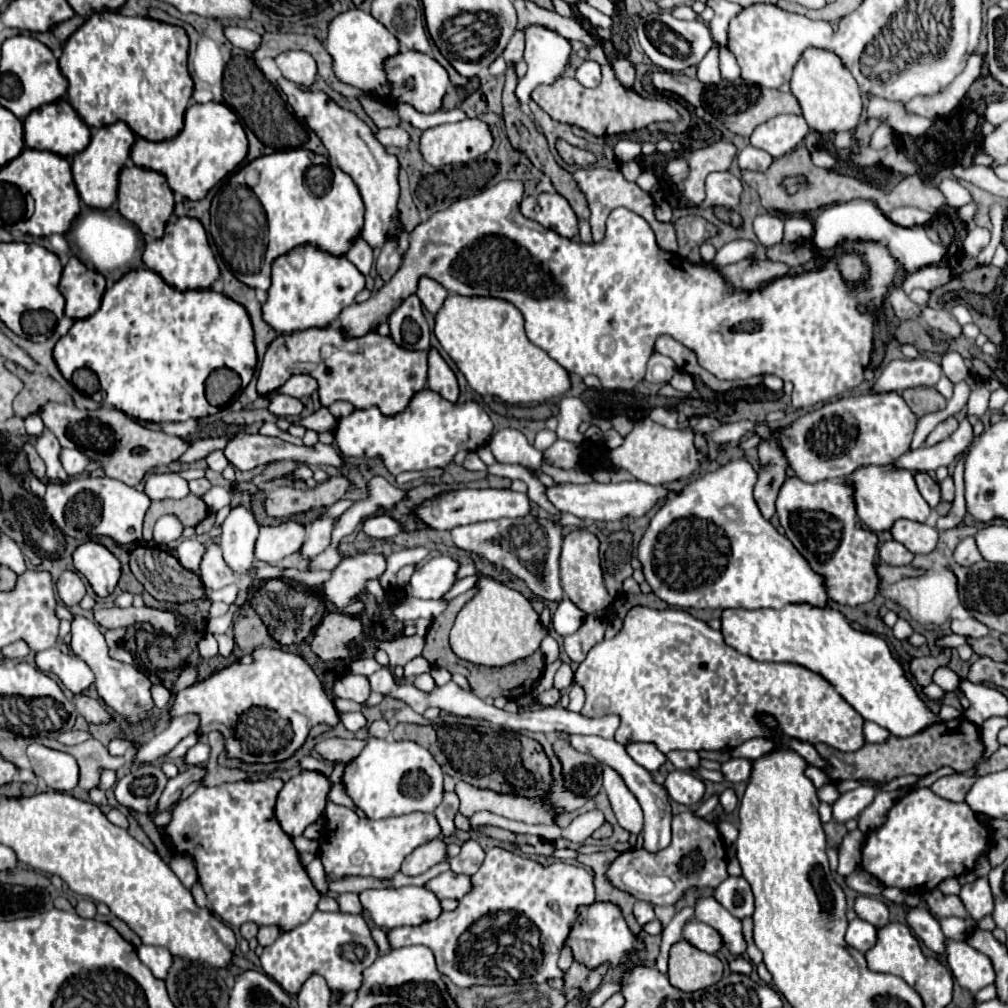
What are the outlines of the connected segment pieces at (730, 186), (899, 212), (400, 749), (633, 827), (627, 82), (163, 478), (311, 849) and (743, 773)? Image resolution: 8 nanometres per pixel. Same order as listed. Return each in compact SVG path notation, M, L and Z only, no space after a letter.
M715 171L707 175L705 191L707 191L705 205L711 205L711 207L723 205L727 209L737 209L743 187L741 187L741 179L735 177L733 173Z
M901 207L901 209L895 209L893 213L889 213L889 219L901 227L915 227L915 225L931 223L933 215L925 213L921 209L915 209L915 207Z
M369 739L365 749L345 765L345 793L369 819L399 817L413 811L433 813L443 797L443 771L433 755L413 741Z
M611 767L603 769L603 787L607 791L607 797L611 801L611 807L613 807L613 813L617 817L619 825L623 829L627 829L629 833L639 835L643 829L641 805L637 803L633 793L629 793L625 781L619 779L615 769L611 769Z
M619 57L619 59L613 63L613 69L615 69L617 79L619 79L625 87L633 87L633 83L635 83L635 65L633 65L629 59Z
M149 473L145 479L145 495L151 501L183 499L189 495L189 485L177 473Z
M293 837L293 843L299 853L317 853L317 841L307 837Z
M731 757L729 761L725 761L721 765L721 773L723 773L723 779L725 781L731 781L731 783L747 781L749 779L749 773L751 773L751 763L749 763L749 759Z

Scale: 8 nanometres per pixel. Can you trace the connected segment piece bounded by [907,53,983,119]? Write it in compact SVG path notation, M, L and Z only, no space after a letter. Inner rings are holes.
M973 53L973 57L969 57L969 61L967 61L965 71L947 89L931 95L931 97L927 97L927 95L915 97L907 103L907 109L911 113L921 113L923 117L929 117L929 119L949 115L959 105L959 101L965 97L969 85L979 77L981 67L983 67L983 55Z

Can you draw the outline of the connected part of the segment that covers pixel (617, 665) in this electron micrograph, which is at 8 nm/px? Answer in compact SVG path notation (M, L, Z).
M633 607L625 617L621 633L597 643L589 651L587 659L579 663L573 673L573 681L585 691L589 717L603 717L605 713L617 713L621 717L621 725L615 733L615 739L621 741L621 745L627 741L651 741L663 753L673 749L731 751L747 739L773 735L757 721L757 713L775 715L781 735L807 741L811 745L827 743L841 751L857 751L865 745L865 719L827 679L801 665L761 663L749 655L737 653L723 641L719 631L713 631L707 623L679 609L657 611L649 607Z

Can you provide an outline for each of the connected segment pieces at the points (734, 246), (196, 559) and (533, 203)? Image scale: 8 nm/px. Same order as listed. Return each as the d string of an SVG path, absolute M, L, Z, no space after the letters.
M737 239L737 241L731 241L727 245L723 245L715 259L711 261L715 267L725 267L725 265L731 265L731 263L737 263L745 257L749 257L751 253L755 251L755 243L753 241L747 241L747 239Z
M183 539L179 543L179 547L175 549L177 559L181 561L181 565L185 565L185 569L199 573L199 565L201 565L201 557L205 553L203 543L199 543L197 539Z
M541 193L525 197L521 201L521 213L527 219L533 219L543 227L553 229L561 237L573 239L579 233L577 215L571 209L569 201L559 193Z

